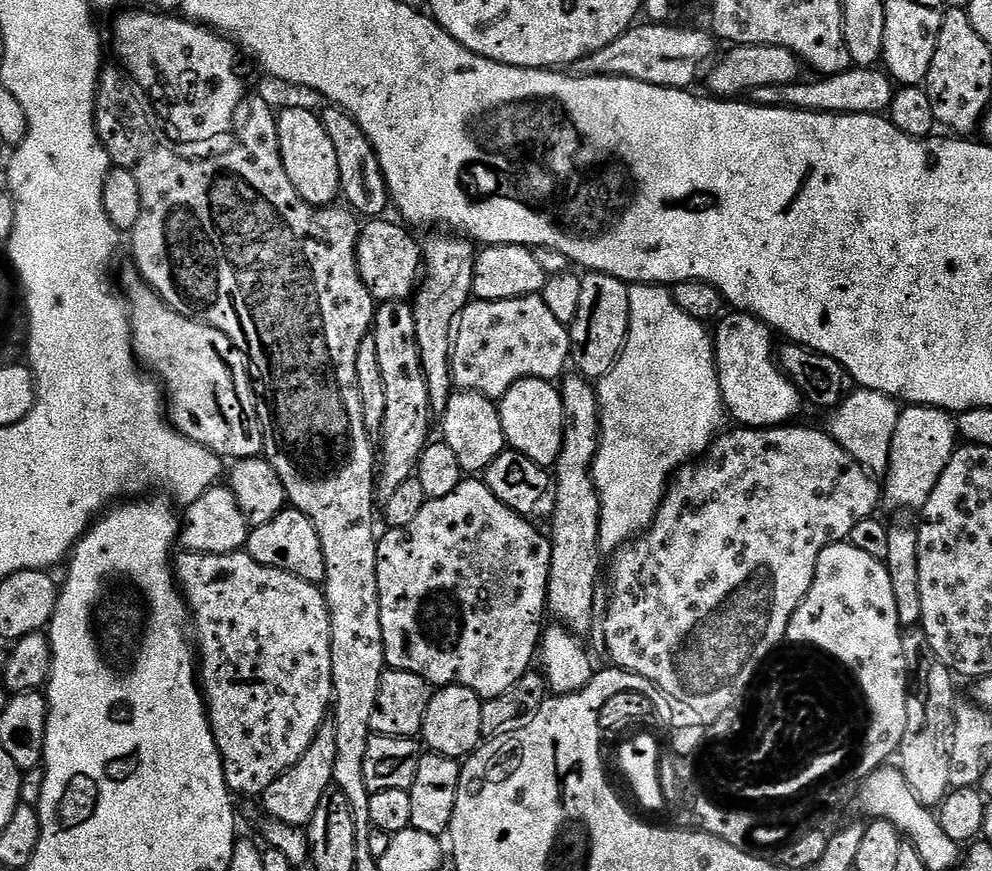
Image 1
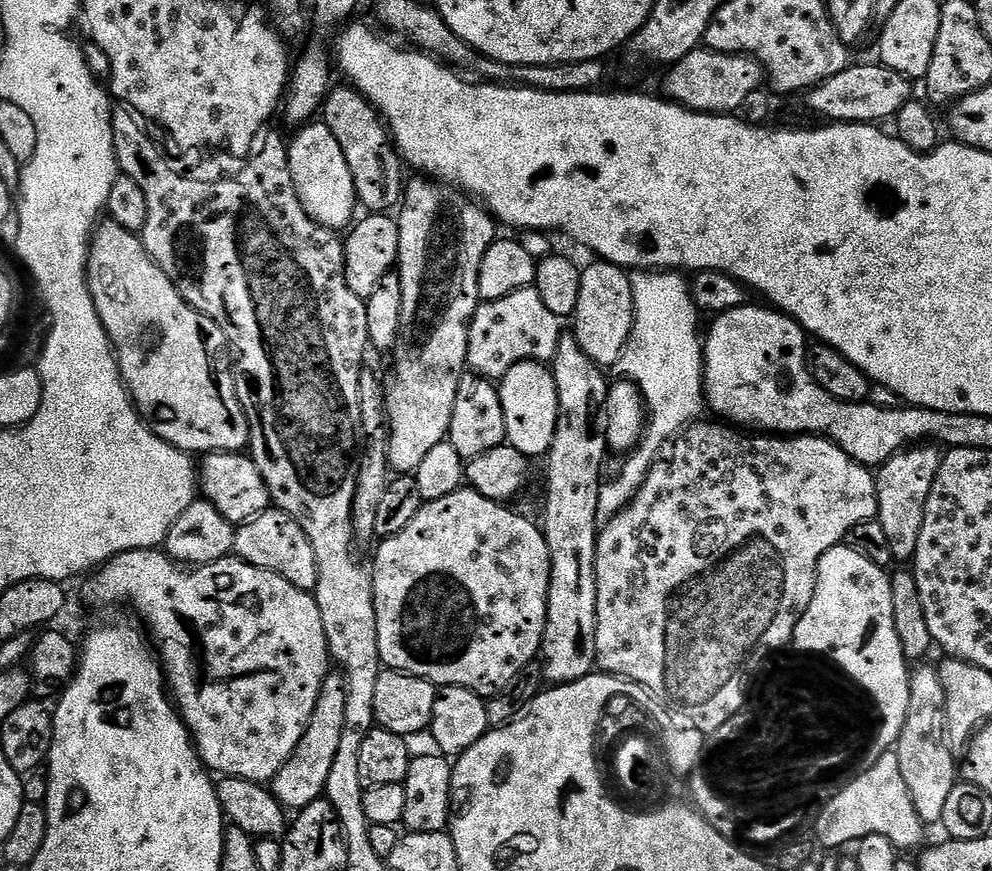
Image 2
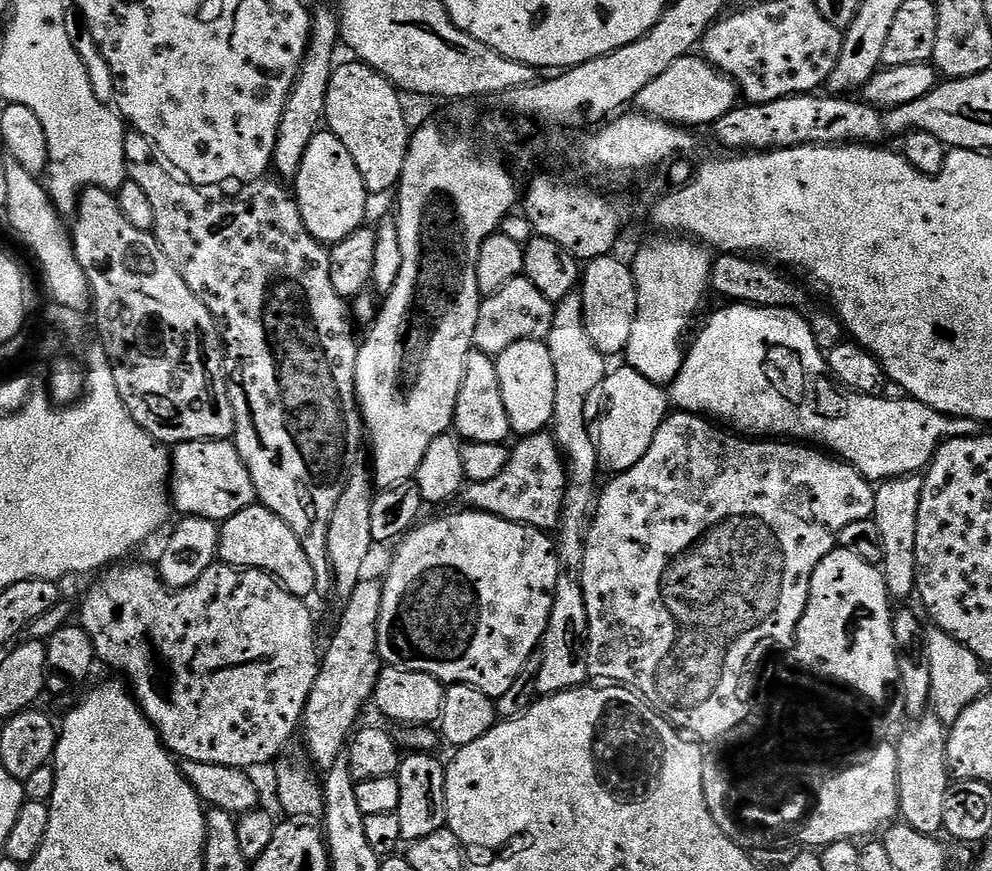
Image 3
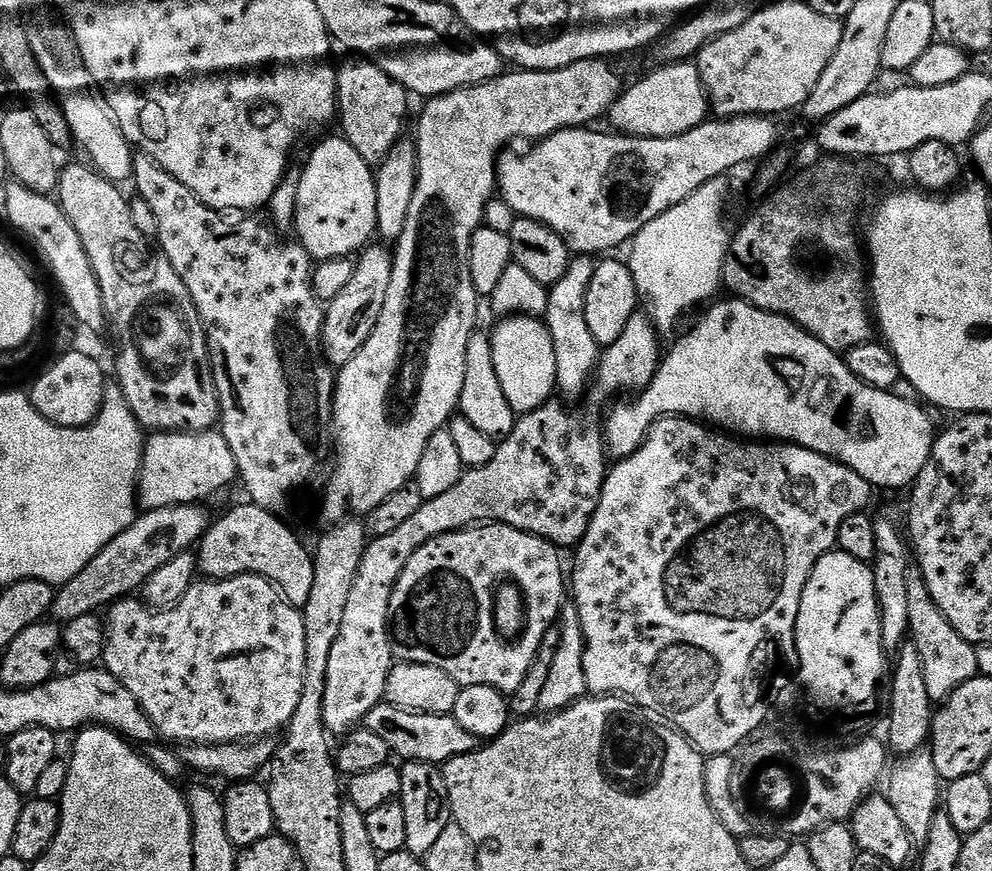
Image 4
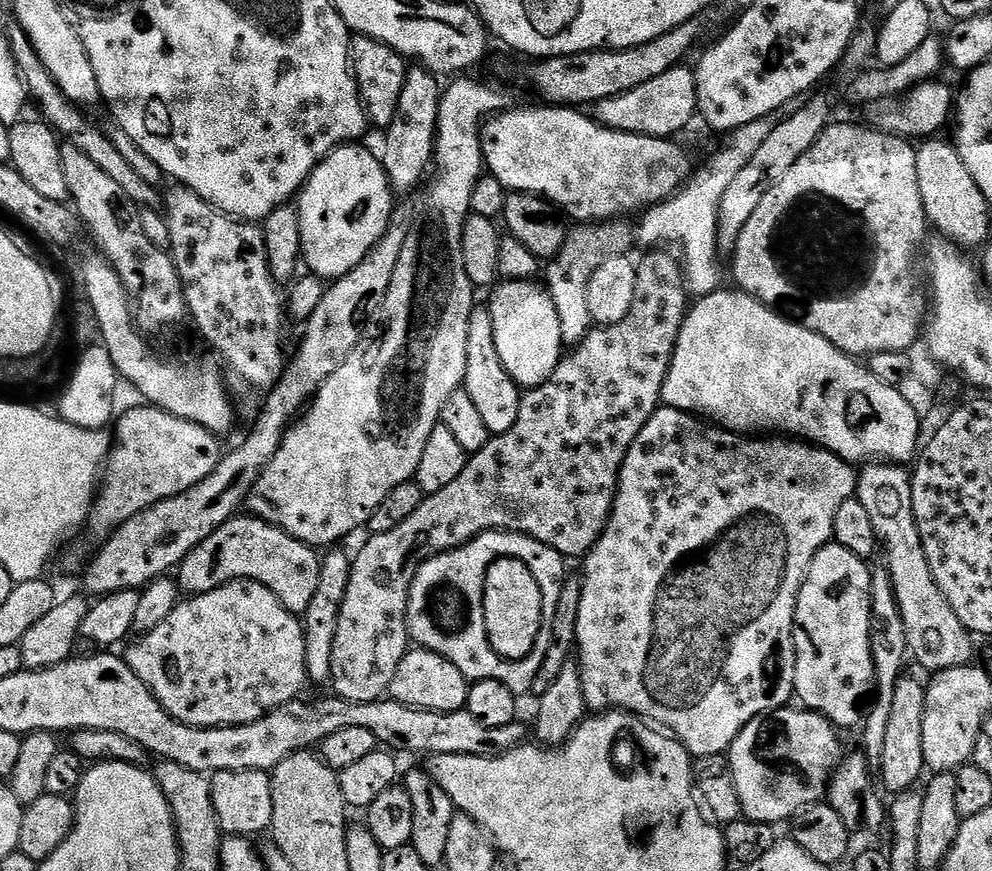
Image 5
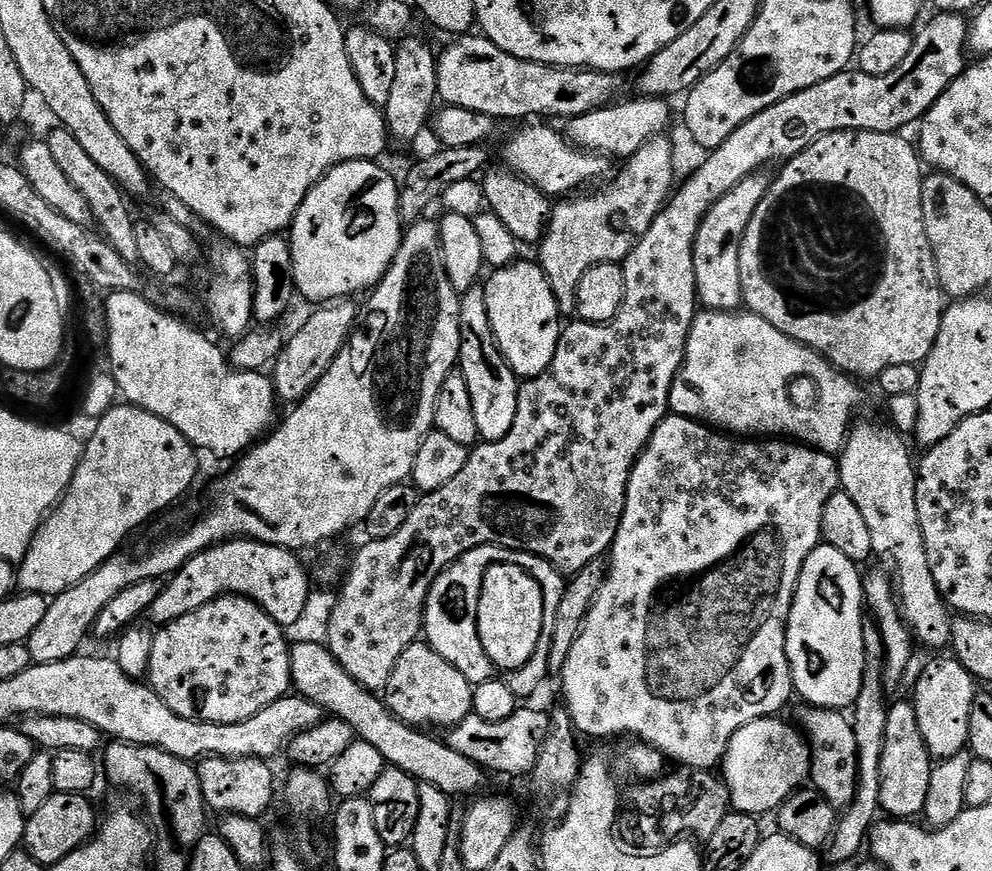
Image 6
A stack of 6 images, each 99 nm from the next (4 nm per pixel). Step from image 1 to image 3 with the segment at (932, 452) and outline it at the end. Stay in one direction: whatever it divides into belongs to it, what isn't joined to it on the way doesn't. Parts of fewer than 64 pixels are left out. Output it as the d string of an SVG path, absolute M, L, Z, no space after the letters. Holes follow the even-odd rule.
M923 475L895 476L892 480L883 481L875 489L874 510L870 519L878 522L878 531L882 533L882 562L879 567L884 573L886 590L893 601L908 602L913 599L916 592L916 571L918 570L918 502L922 502L922 486L924 485Z

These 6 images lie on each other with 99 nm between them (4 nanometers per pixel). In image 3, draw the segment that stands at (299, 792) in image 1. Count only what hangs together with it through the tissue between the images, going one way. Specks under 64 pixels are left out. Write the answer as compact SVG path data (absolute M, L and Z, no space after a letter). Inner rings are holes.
M365 578L360 585L353 590L343 601L344 613L340 616L340 625L328 644L328 652L323 653L320 661L320 673L314 682L314 690L310 690L310 698L304 707L304 719L302 721L302 736L308 743L307 759L317 769L327 770L338 762L338 758L345 755L346 749L357 731L356 719L364 707L369 707L376 691L376 683L380 677L382 661L378 650L378 614L382 610L382 584L379 579Z

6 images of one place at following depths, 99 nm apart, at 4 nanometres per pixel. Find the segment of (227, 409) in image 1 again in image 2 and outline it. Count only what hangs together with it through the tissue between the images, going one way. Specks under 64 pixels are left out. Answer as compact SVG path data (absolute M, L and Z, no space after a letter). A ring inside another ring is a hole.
M113 220L97 223L88 250L88 289L94 298L98 318L102 318L102 326L116 349L120 377L128 387L128 395L152 432L189 454L243 453L252 439L240 401L241 393L236 392L236 376L232 373L234 356L228 335L209 316L184 301L174 282L170 282L170 278L166 278L163 270L150 258L143 239L137 233L122 230L122 226Z

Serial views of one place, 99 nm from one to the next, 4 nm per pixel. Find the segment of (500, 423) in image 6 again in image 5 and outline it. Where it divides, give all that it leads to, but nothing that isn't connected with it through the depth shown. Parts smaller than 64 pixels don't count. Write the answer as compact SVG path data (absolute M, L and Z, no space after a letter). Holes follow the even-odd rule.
M473 307L466 334L466 374L462 391L474 402L478 415L486 424L486 430L492 436L501 436L518 422L518 410L520 409L521 389L506 374L502 362L498 358L498 350L494 346L494 332L490 322L490 314L487 307Z

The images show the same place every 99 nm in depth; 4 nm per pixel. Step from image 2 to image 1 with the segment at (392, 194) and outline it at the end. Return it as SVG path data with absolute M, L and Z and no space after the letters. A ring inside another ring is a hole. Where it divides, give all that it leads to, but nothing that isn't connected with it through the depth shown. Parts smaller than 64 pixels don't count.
M335 106L325 107L322 119L326 126L326 134L330 134L330 142L334 142L334 150L338 153L338 174L340 190L347 207L364 218L380 218L389 211L390 197L388 187L382 174L382 166L378 162L378 154L370 146L370 138L362 134L358 122L347 112Z

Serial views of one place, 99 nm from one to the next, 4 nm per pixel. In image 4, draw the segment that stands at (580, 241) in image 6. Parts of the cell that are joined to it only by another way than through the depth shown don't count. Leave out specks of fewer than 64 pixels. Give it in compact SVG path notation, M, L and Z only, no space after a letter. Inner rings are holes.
M577 255L569 259L566 274L548 288L548 311L546 323L554 342L556 363L556 387L565 401L572 400L589 391L600 362L601 345L597 344L590 326L586 326L586 294L590 290L590 278L594 278L597 261L591 256Z

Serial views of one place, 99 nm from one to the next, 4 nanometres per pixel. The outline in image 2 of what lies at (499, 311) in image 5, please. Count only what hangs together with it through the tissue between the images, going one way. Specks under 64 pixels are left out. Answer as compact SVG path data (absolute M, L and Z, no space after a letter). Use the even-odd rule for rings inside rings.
M539 360L518 362L498 382L500 401L506 422L506 440L514 450L529 458L547 457L554 442L554 430L558 426L558 390L552 377L552 369Z

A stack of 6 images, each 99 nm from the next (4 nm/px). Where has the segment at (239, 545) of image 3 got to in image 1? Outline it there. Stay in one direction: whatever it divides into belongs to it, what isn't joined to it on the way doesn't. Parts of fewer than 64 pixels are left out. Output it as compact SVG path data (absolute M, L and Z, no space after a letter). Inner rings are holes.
M285 507L266 526L252 528L248 533L246 551L254 562L262 562L262 566L270 566L274 570L286 570L298 578L311 584L323 585L326 578L326 558L322 554L322 542L318 538L318 530L314 530L314 522L297 508Z

